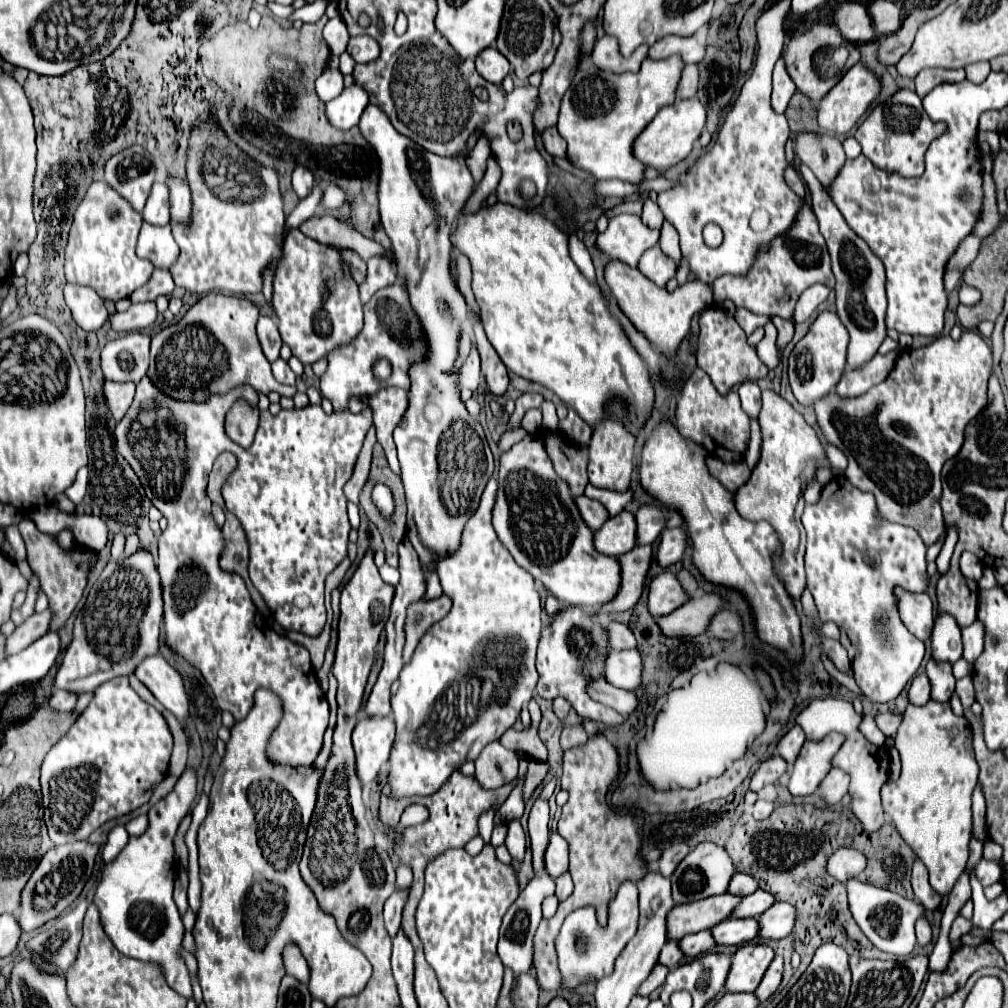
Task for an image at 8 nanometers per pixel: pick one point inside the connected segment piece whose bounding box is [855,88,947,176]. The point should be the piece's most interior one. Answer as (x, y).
(895, 135)

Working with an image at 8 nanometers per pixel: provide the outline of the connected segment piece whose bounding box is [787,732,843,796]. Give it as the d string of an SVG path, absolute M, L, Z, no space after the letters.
M833 732L833 734L825 736L825 740L821 740L821 742L803 744L803 748L795 760L795 766L793 766L789 786L787 786L793 796L809 796L819 788L821 780L831 770L829 758L835 756L837 748L841 746L841 740L843 740L843 736Z

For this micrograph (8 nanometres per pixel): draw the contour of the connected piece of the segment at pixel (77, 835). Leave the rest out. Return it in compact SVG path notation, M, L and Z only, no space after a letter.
M127 676L97 686L89 706L47 752L41 766L43 818L49 838L55 844L87 840L107 820L149 802L153 788L167 774L171 748L173 736L165 718L131 690Z

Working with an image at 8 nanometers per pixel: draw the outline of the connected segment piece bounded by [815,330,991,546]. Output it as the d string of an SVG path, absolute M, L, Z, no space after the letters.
M963 330L957 342L941 336L925 348L903 350L885 382L865 396L841 400L831 392L815 404L827 442L849 458L845 478L875 494L881 518L915 528L927 546L945 532L939 506L941 468L961 450L969 420L985 408L989 372L991 348L977 332Z

